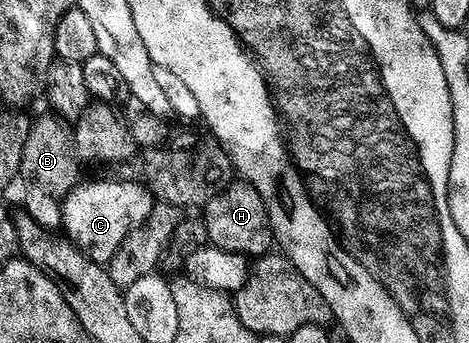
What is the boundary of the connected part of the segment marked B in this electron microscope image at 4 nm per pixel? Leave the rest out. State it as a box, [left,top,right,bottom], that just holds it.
[19,113,80,228]

